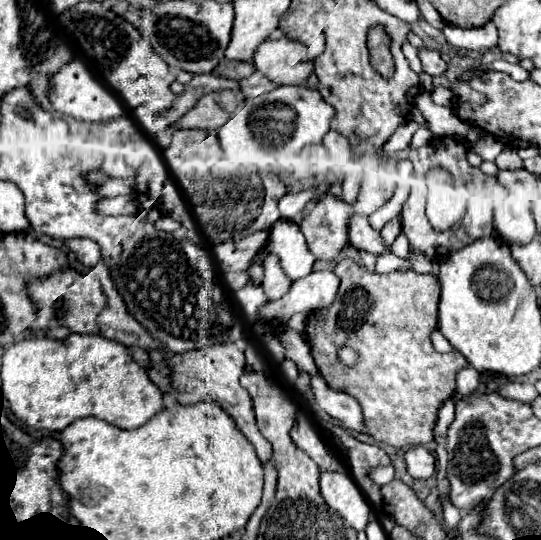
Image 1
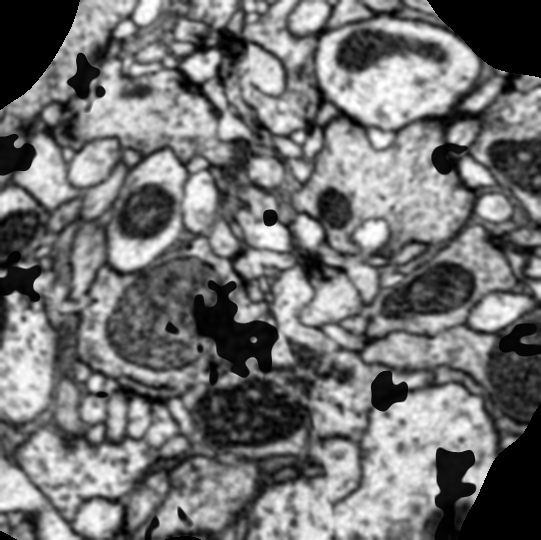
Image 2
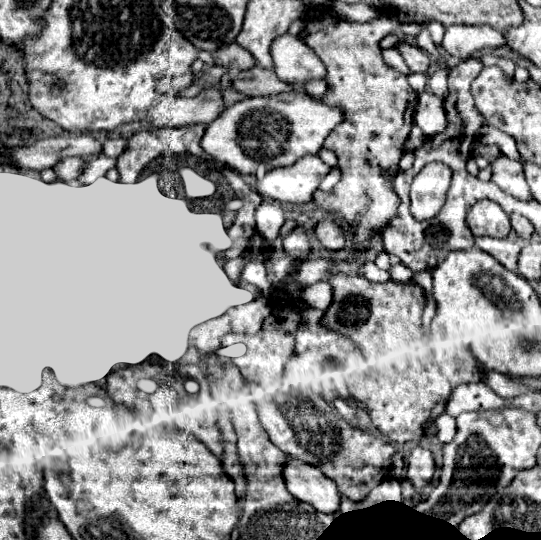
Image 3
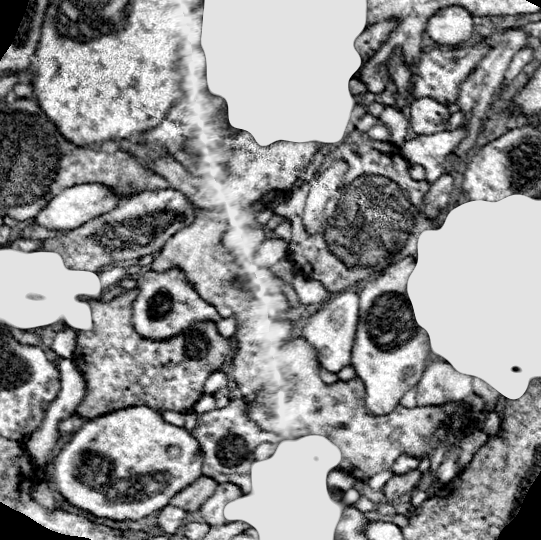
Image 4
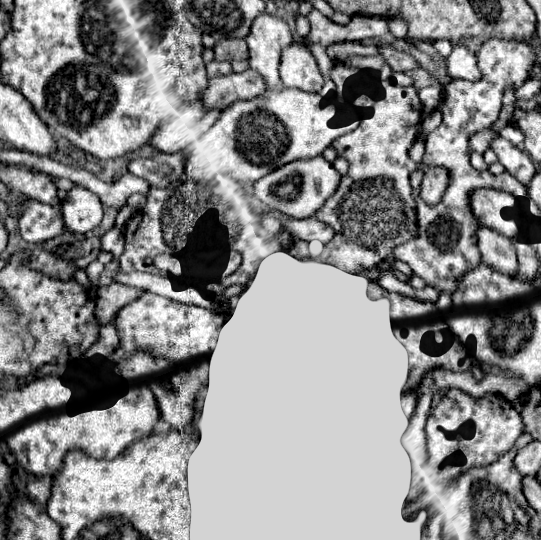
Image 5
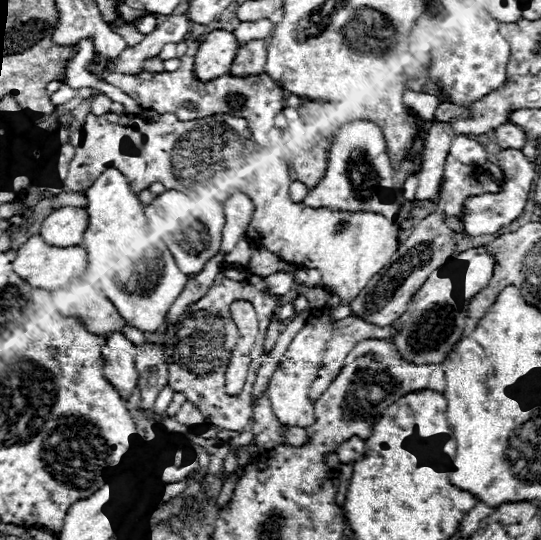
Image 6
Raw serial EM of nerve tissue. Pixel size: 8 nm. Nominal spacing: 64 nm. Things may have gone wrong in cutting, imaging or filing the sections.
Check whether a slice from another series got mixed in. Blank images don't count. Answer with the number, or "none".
none

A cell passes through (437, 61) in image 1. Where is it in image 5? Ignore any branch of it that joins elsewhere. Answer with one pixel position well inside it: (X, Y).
(400, 63)

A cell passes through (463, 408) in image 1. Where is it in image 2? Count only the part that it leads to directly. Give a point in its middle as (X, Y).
(517, 138)

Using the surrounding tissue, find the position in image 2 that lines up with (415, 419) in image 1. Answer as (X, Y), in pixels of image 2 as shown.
(449, 191)

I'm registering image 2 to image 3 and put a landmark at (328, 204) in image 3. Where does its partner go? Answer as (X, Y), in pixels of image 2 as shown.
(237, 189)

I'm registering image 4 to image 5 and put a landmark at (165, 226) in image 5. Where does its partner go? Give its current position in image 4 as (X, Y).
(379, 185)

